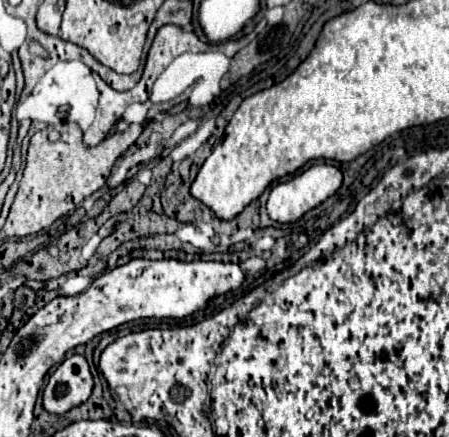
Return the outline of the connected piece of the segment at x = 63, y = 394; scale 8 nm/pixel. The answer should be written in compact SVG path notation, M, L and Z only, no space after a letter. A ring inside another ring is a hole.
M73 354L65 358L49 376L43 390L43 408L51 414L63 414L85 402L93 388L93 376L85 356Z

